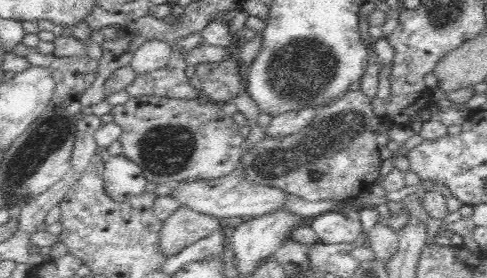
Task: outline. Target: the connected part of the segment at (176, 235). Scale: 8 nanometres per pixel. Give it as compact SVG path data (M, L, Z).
M181 207L166 221L159 231L158 250L165 259L178 255L189 245L212 235L219 228L218 218Z

